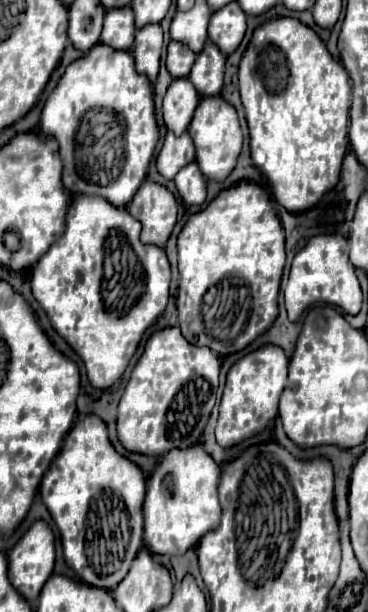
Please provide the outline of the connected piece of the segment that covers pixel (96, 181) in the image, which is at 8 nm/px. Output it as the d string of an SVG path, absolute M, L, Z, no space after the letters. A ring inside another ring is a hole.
M98 44L98 48L90 48L82 58L74 60L52 94L48 96L42 120L42 132L54 136L60 144L60 156L64 164L62 182L72 194L96 194L112 202L114 206L126 206L134 192L140 188L146 178L150 158L154 154L158 142L158 126L154 118L154 88L146 76L138 76L134 72L134 56L132 52L114 50L106 44ZM88 110L96 110L96 116L88 116Z

